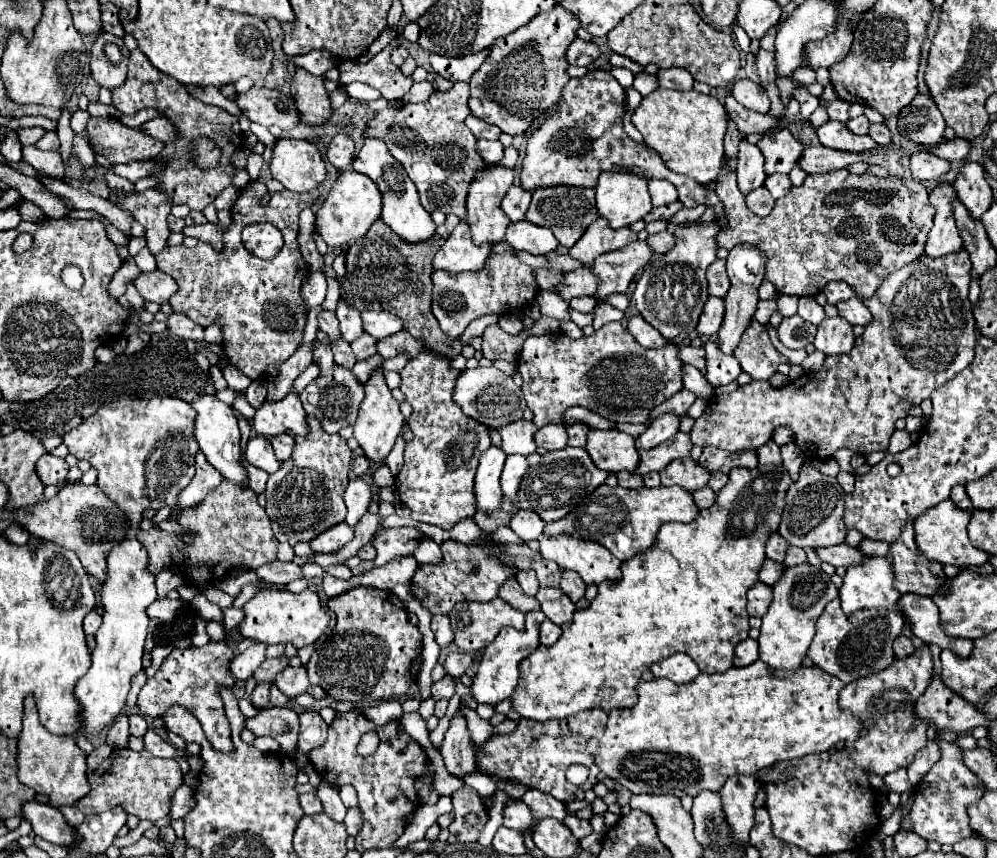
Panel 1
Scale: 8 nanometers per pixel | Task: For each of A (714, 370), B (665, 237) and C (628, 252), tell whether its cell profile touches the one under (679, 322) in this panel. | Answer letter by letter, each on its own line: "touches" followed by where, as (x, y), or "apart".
A: apart
B: touches (670, 249)
C: touches (647, 264)

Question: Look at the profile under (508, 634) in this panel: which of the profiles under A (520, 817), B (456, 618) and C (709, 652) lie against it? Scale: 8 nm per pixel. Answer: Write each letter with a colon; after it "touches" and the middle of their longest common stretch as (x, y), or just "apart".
A: apart
B: touches (505, 626)
C: touches (519, 666)

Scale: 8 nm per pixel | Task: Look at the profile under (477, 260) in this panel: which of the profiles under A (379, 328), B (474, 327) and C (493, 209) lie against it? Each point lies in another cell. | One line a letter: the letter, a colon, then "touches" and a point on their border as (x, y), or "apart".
A: apart
B: apart
C: touches (472, 239)

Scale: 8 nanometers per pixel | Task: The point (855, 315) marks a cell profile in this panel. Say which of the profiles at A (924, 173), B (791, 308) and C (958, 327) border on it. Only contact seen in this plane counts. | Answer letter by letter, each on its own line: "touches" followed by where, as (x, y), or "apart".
A: apart
B: apart
C: touches (867, 309)

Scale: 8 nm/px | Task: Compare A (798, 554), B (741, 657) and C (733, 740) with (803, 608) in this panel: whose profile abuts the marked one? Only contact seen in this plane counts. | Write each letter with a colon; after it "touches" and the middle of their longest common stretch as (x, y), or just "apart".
A: touches (795, 565)
B: touches (758, 648)
C: touches (778, 668)

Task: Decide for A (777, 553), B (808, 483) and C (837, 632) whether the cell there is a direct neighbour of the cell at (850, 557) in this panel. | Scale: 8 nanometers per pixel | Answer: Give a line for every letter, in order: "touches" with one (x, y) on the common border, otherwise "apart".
A: apart
B: touches (831, 545)
C: apart

